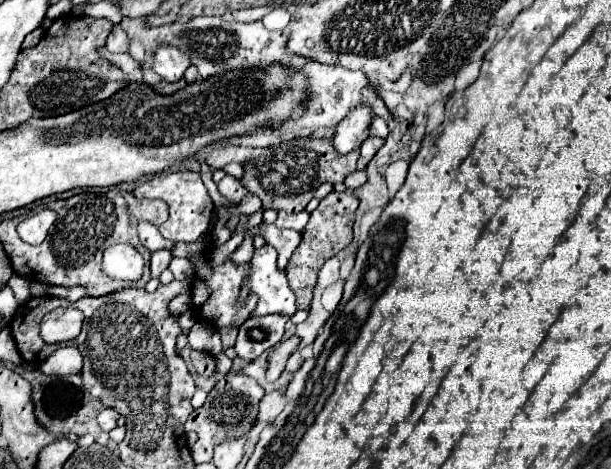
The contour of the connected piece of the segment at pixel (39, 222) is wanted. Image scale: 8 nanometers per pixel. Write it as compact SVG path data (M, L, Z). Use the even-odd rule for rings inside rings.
M41 210L37 214L31 214L25 220L17 226L17 232L19 232L21 240L27 242L27 244L41 244L45 240L45 236L47 236L49 228L57 220L57 212L53 212L53 210ZM25 220L29 220L29 224Z

